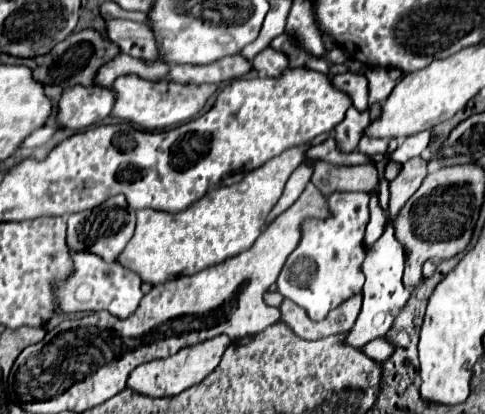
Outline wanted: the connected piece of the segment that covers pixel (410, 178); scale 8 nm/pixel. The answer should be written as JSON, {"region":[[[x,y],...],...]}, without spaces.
{"region":[[[411,158],[409,162],[403,164],[399,176],[389,184],[389,192],[391,192],[389,214],[391,216],[397,214],[403,202],[407,202],[407,198],[417,192],[425,176],[427,176],[427,162],[423,158]]]}

